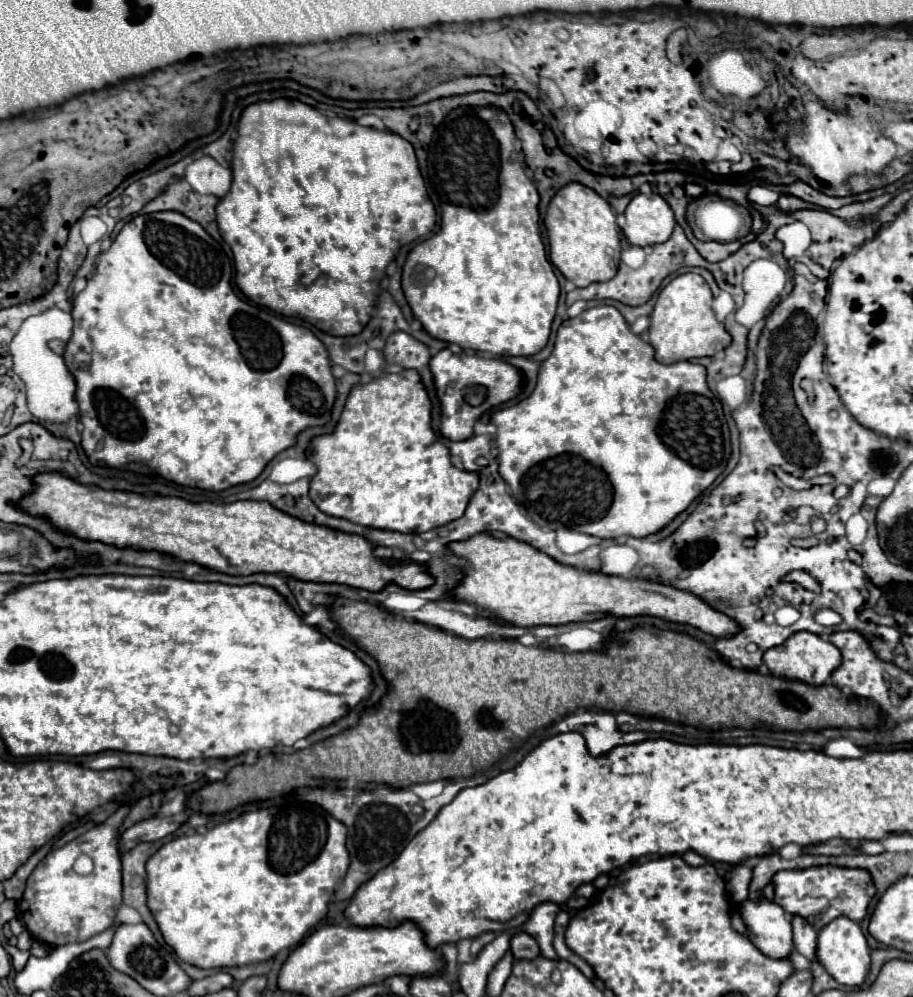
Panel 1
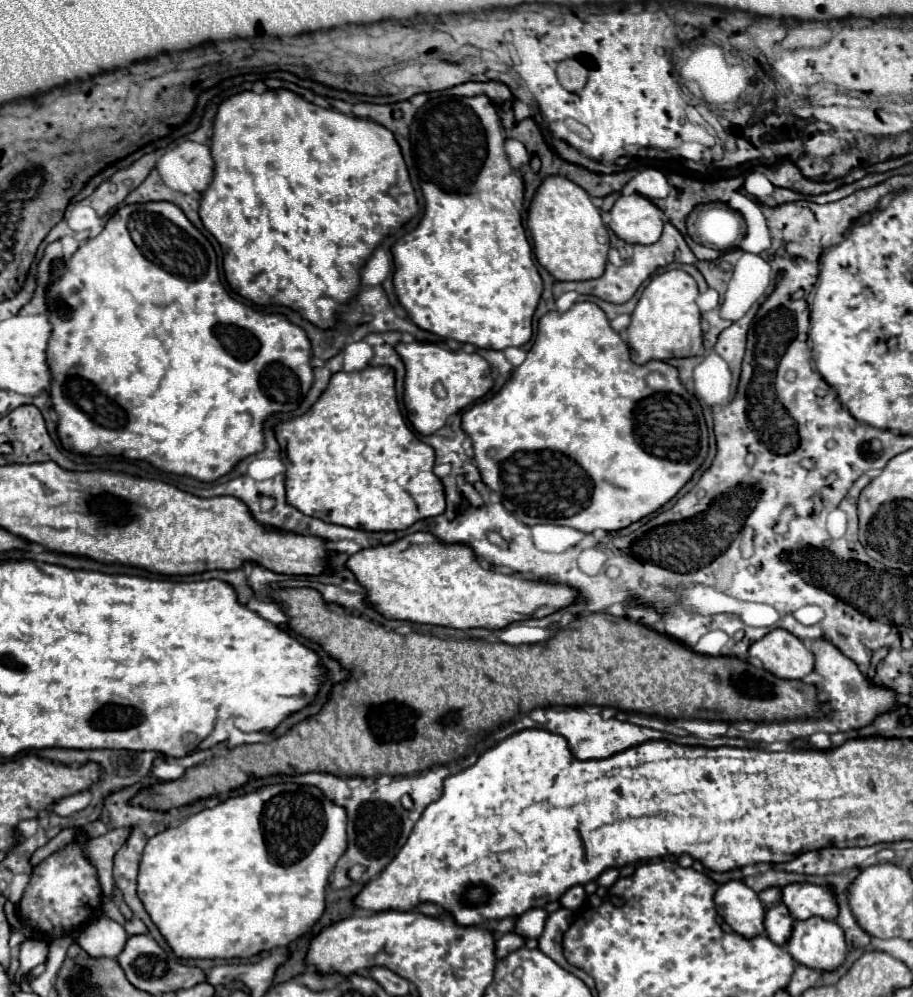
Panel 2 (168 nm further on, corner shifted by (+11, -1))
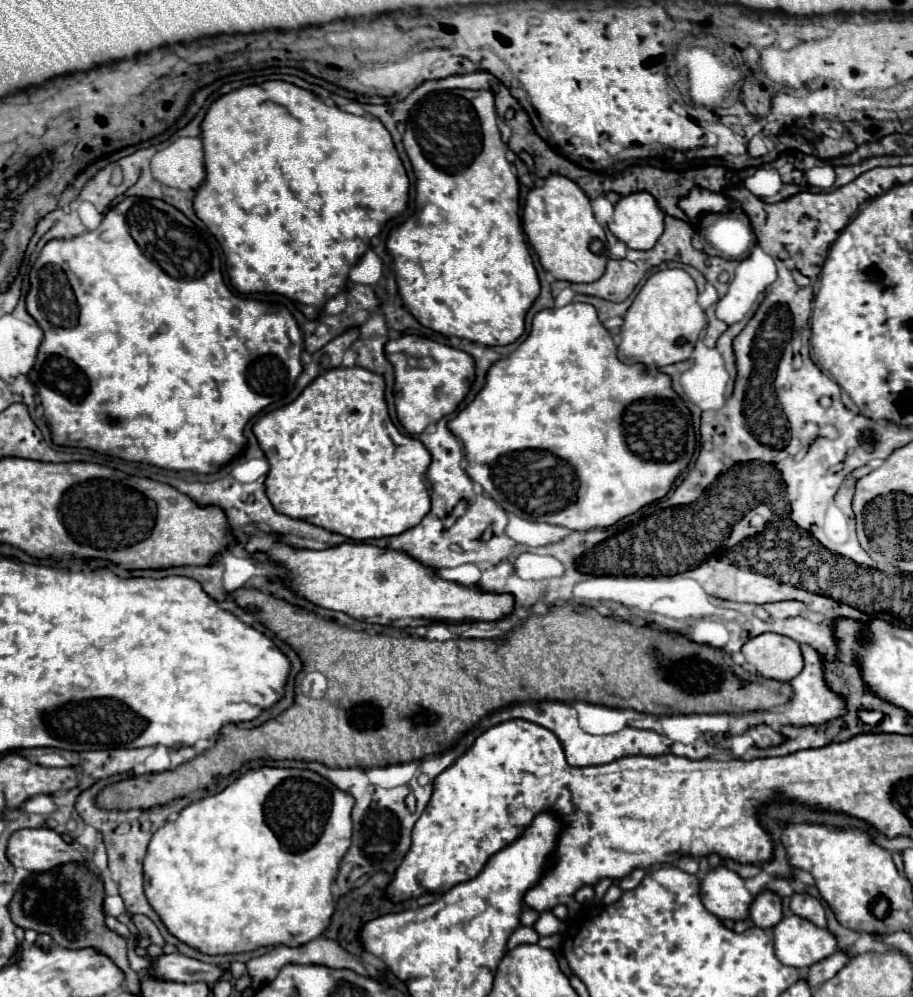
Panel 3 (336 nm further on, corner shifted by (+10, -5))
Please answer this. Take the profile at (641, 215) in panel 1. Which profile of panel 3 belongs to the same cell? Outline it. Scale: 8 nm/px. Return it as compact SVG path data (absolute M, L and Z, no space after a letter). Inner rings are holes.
M636 191L620 197L608 229L630 249L652 249L664 231L664 213L650 193Z

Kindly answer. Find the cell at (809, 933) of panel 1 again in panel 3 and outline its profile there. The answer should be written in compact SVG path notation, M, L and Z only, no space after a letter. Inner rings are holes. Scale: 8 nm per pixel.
M770 889L758 891L754 895L752 903L750 903L750 919L758 927L772 927L772 925L776 925L782 919L780 895L770 891Z

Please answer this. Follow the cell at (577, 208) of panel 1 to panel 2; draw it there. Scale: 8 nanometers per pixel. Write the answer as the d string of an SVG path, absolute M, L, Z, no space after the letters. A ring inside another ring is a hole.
M559 175L547 177L529 205L527 227L533 237L537 261L557 281L589 281L603 275L609 251L609 233L601 221L599 209L573 181Z

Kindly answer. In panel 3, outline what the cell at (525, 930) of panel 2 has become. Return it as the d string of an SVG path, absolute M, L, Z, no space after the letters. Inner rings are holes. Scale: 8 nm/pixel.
M544 911L544 913L540 915L540 919L536 921L534 929L538 931L540 937L546 937L546 935L562 933L562 931L564 931L564 923L562 923L552 911Z

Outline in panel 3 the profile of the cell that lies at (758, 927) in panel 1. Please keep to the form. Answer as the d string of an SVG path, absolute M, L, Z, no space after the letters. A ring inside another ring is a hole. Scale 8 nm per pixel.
M718 865L714 869L708 869L700 883L702 903L718 919L740 921L748 917L752 895L744 887L744 879L738 877L734 871Z

